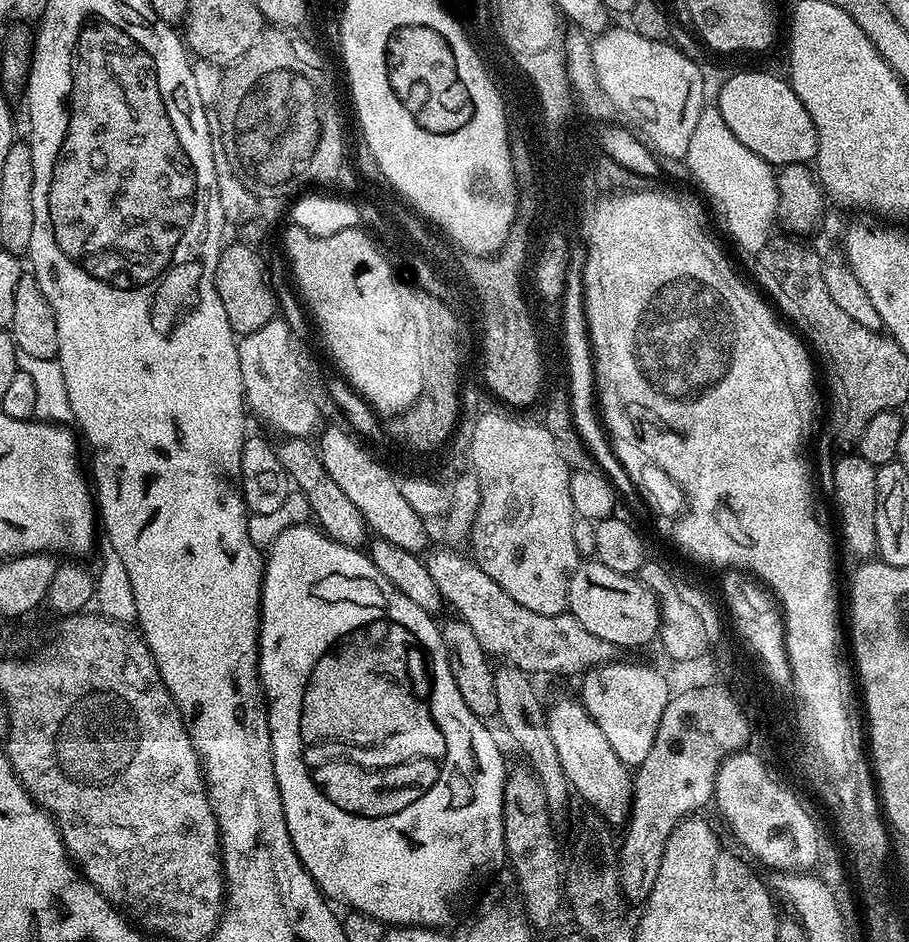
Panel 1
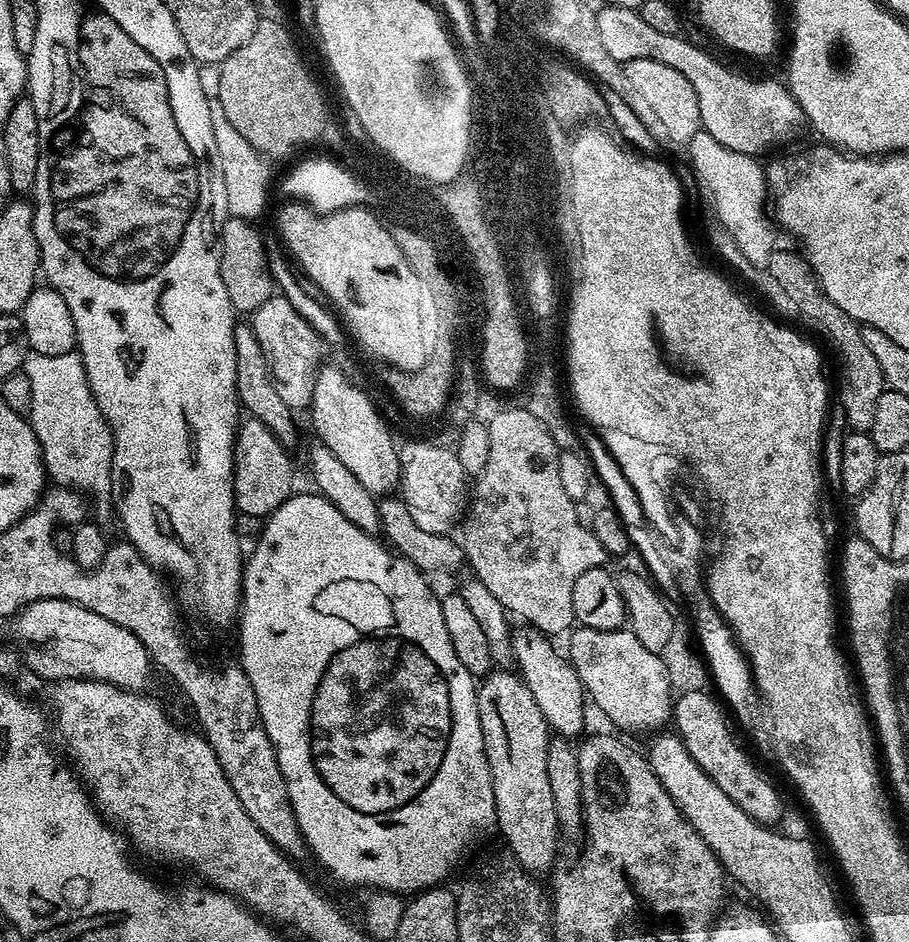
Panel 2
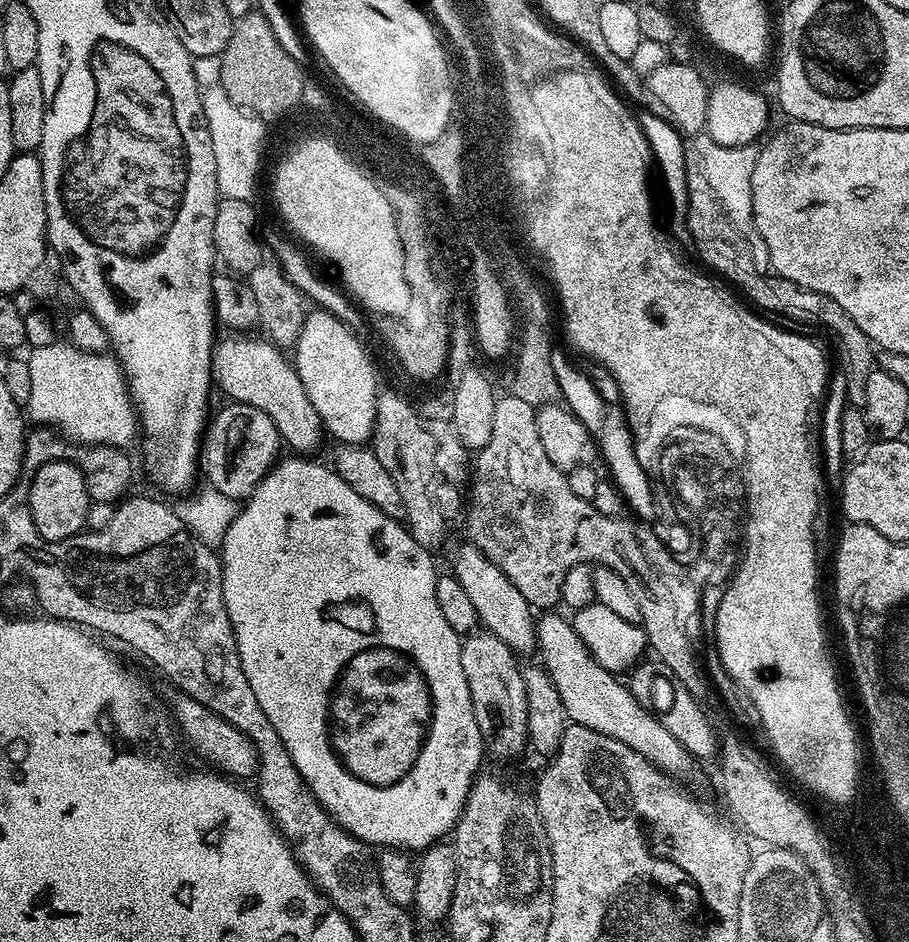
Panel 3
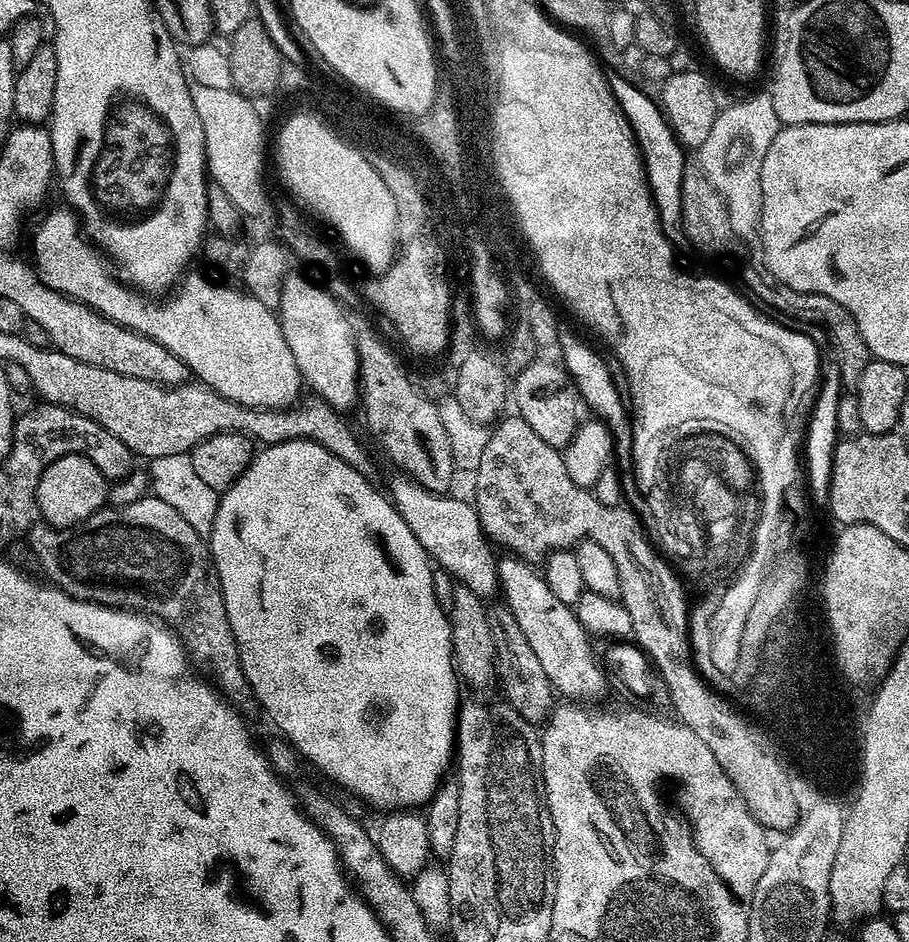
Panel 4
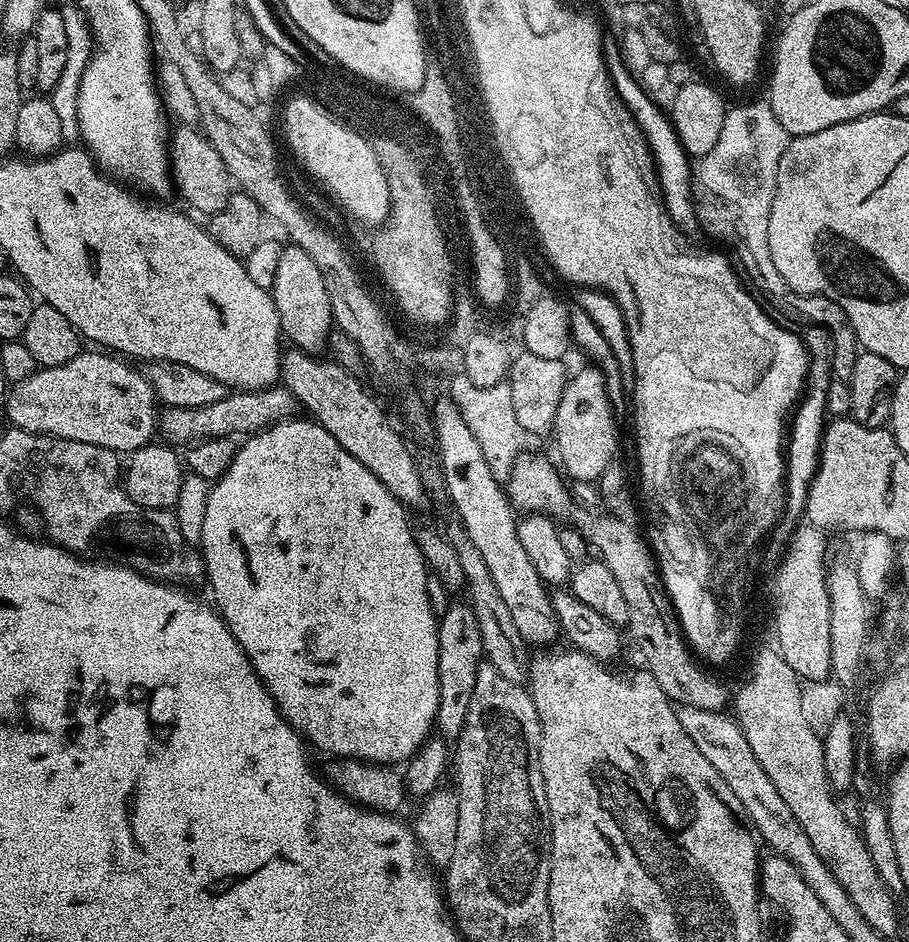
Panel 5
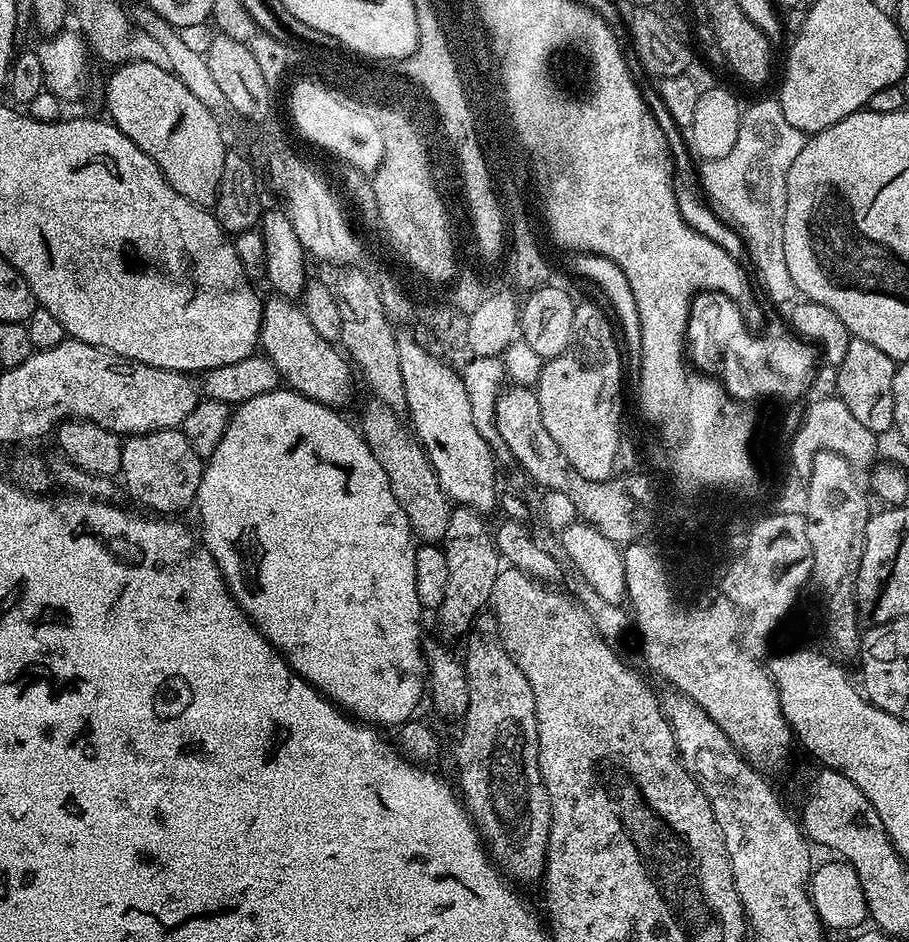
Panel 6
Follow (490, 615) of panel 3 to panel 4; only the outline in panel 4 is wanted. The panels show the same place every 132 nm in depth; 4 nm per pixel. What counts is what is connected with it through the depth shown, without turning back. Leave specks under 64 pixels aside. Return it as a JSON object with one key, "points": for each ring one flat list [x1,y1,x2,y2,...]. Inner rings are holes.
{"points":[[396,475,398,476,392,480,390,499,402,514,406,526,410,526,414,538,418,538,420,545,427,550,429,557,453,581,470,586,470,590,474,590,474,594,481,598,489,598,495,592,497,595,501,591,496,569,498,558,496,554,492,554,493,545,484,535,484,528,480,525,480,516,475,507,469,501,467,504,464,500,455,500,449,494,432,492,408,475]]}

